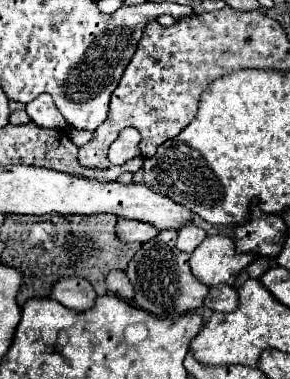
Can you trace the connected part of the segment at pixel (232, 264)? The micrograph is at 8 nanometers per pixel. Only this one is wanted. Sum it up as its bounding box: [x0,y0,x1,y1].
[189,235,255,287]

